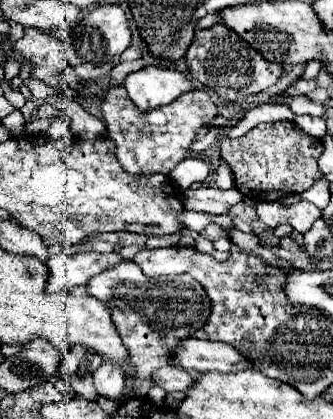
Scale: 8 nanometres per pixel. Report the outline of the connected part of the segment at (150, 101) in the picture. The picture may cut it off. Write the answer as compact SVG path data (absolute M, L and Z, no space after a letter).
M145 66L137 72L131 72L123 88L139 110L153 110L173 102L177 96L197 88L195 82L187 80L177 70L165 70L157 66Z

